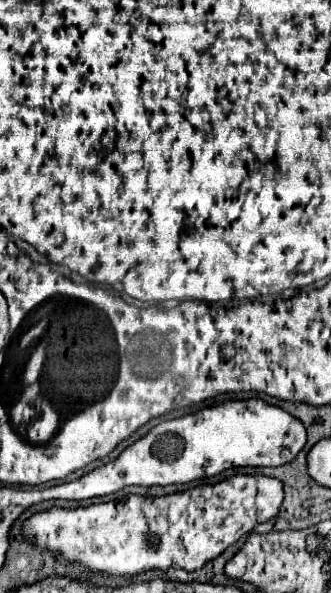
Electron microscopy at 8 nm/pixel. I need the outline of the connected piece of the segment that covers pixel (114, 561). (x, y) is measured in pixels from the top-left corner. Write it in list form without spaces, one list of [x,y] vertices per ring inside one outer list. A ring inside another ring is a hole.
[[[234,475],[216,485],[200,485],[182,493],[172,493],[166,497],[140,497],[128,495],[120,501],[108,501],[100,505],[88,505],[80,509],[50,509],[32,515],[24,533],[30,543],[42,549],[54,551],[56,555],[76,561],[92,571],[106,575],[138,575],[148,569],[186,569],[196,571],[210,559],[218,557],[228,545],[234,545],[242,535],[250,533],[258,523],[266,523],[280,511],[284,499],[282,483],[272,477],[262,475]]]

